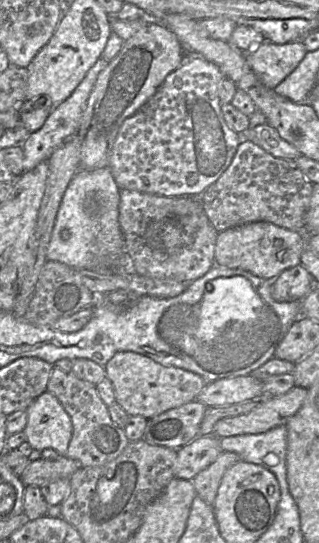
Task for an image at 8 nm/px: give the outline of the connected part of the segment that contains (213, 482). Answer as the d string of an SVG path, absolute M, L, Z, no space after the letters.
M221 452L213 463L192 479L197 495L213 506L224 472L239 460L240 456L234 452Z

